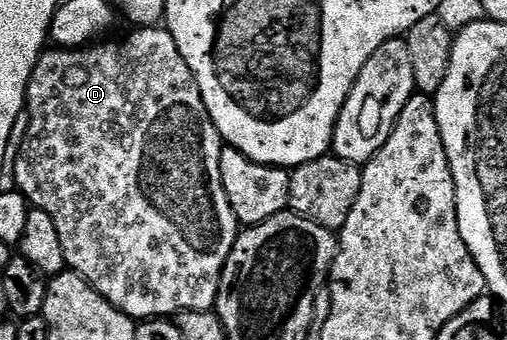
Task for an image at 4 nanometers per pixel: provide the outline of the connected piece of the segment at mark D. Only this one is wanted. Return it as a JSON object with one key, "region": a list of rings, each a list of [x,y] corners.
{"region":[[[135,28],[130,32],[132,34],[124,42],[103,40],[77,50],[51,48],[40,54],[27,85],[25,111],[29,114],[29,128],[16,156],[17,189],[27,197],[34,209],[49,212],[53,225],[57,227],[57,236],[61,236],[61,249],[65,251],[68,267],[80,274],[106,302],[113,304],[122,314],[136,320],[150,320],[178,316],[182,310],[209,310],[217,300],[225,260],[229,260],[229,252],[241,233],[221,184],[221,152],[225,143],[205,108],[199,85],[195,83],[193,72],[189,64],[185,64],[170,30]]]}

